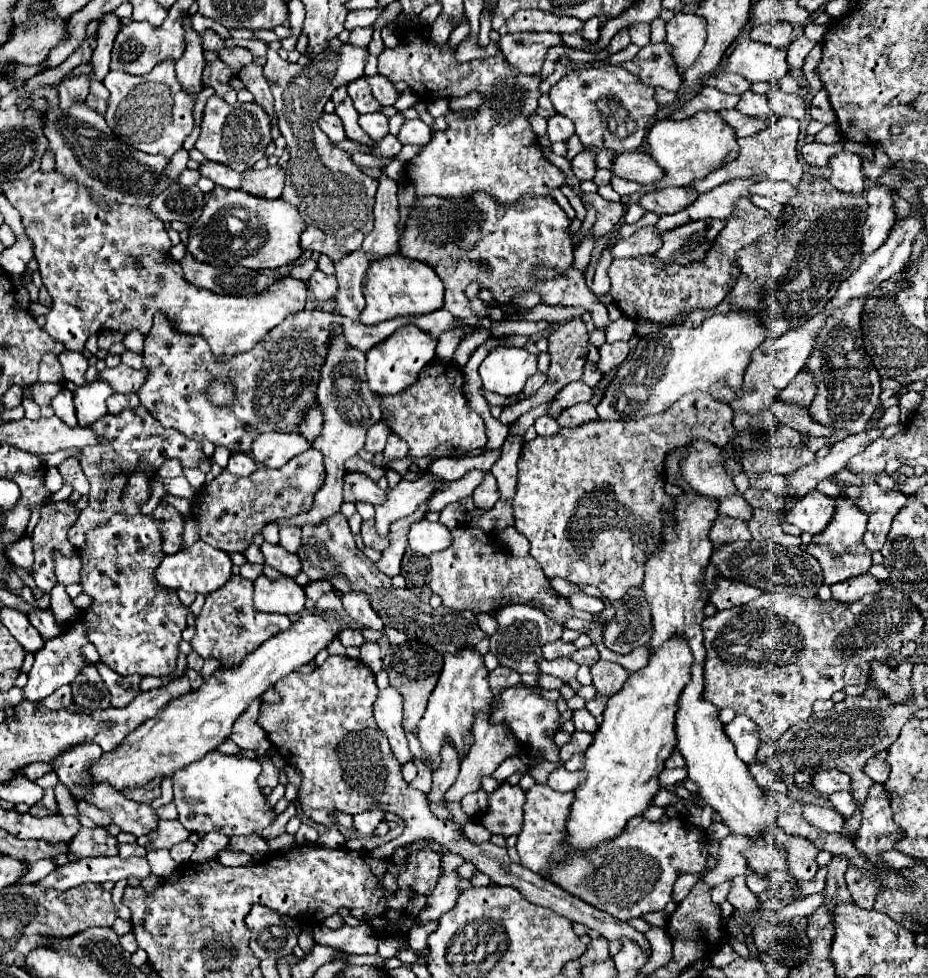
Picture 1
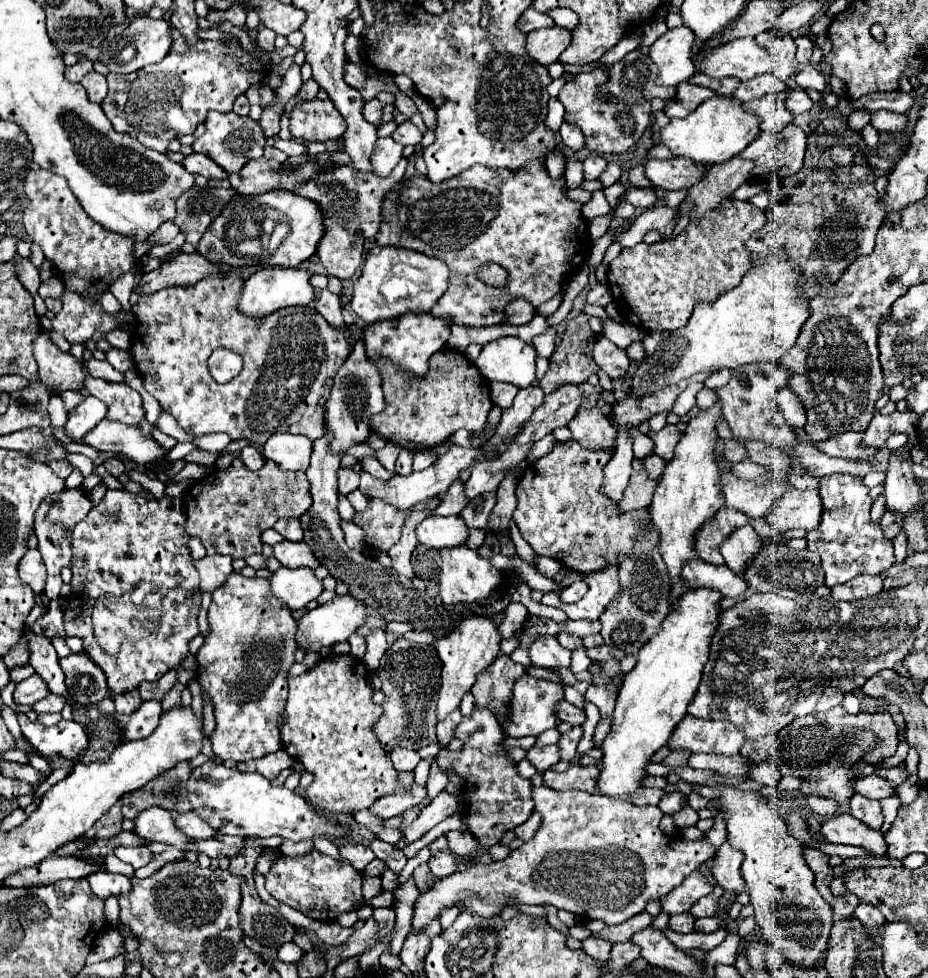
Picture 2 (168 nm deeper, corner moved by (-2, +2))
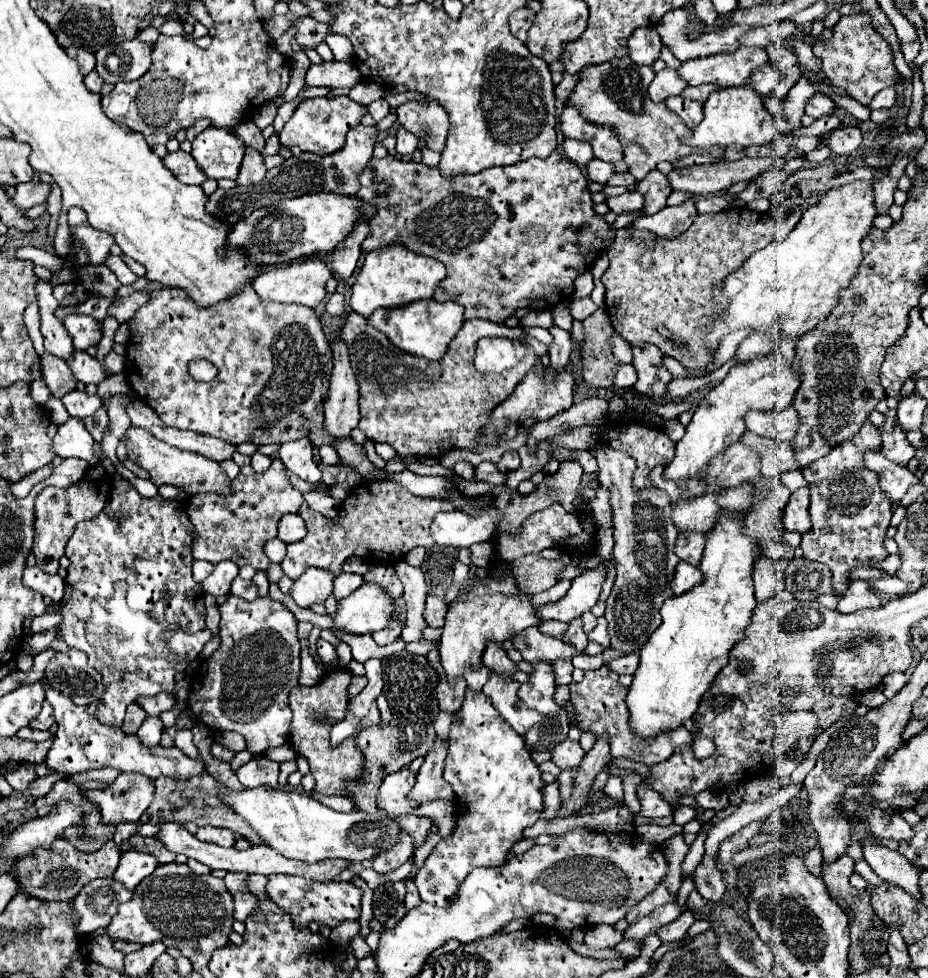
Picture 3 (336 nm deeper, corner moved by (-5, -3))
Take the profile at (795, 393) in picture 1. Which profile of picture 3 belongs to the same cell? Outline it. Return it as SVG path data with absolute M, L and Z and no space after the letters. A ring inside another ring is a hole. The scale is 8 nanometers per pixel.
M792 406L782 412L752 410L746 414L746 428L758 436L768 436L778 442L790 442L798 430L798 414Z

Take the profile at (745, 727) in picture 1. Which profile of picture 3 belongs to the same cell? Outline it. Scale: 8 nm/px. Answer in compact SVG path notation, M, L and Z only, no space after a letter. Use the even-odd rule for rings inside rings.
M608 666L586 672L584 680L580 684L570 682L568 688L570 688L570 702L574 706L574 720L570 724L578 726L584 732L592 732L596 738L608 734L612 760L626 758L632 762L642 762L642 764L652 766L652 764L668 760L676 748L688 744L692 738L692 734L684 726L678 726L670 732L662 732L662 736L656 736L654 740L638 740L638 736L634 736L634 732L630 732L630 714L628 714L626 702L624 702L626 688L618 684L618 674L612 672Z

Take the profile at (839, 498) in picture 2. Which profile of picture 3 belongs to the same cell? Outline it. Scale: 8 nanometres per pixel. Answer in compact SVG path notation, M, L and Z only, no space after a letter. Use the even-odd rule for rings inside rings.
M874 410L866 420L866 424L860 428L858 434L854 434L854 440L846 440L838 444L830 454L826 454L822 460L816 460L814 464L802 468L804 478L810 482L810 518L812 518L812 530L802 536L800 548L804 550L804 558L812 562L826 564L834 574L834 590L842 596L850 584L848 570L854 566L864 566L870 562L880 562L886 558L884 550L884 538L886 530L890 526L892 518L892 502L880 492L880 476L866 468L864 452L878 450L882 446L882 438L878 428L884 423L884 414Z

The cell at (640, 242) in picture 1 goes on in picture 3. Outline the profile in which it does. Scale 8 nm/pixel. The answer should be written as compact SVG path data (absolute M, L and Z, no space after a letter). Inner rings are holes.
M688 200L680 206L666 206L652 216L640 216L632 226L642 228L642 230L650 230L650 232L664 236L664 238L676 238L686 228L690 228L696 214L698 212L696 212L694 202Z

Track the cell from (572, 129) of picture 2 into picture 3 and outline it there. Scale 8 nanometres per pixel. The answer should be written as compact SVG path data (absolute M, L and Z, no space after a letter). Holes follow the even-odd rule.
M564 140L562 148L564 148L566 158L578 166L586 166L590 162L590 158L594 158L590 144L584 144L580 140Z

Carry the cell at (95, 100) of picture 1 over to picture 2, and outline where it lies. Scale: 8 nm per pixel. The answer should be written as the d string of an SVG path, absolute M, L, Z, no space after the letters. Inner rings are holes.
M95 71L87 73L87 75L83 77L81 85L85 87L85 91L87 91L87 95L89 95L89 99L91 99L93 103L101 103L101 99L107 97L107 81L105 81L103 75L99 75L99 73L95 73Z

